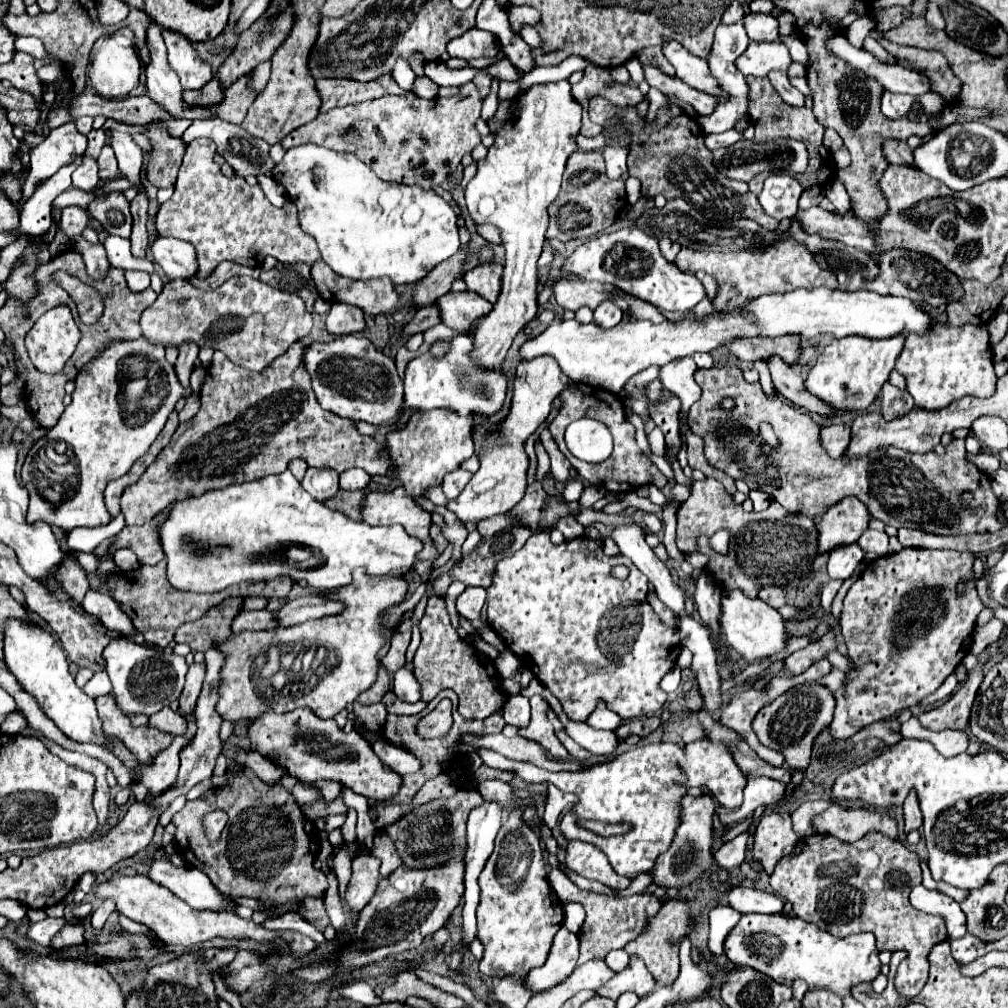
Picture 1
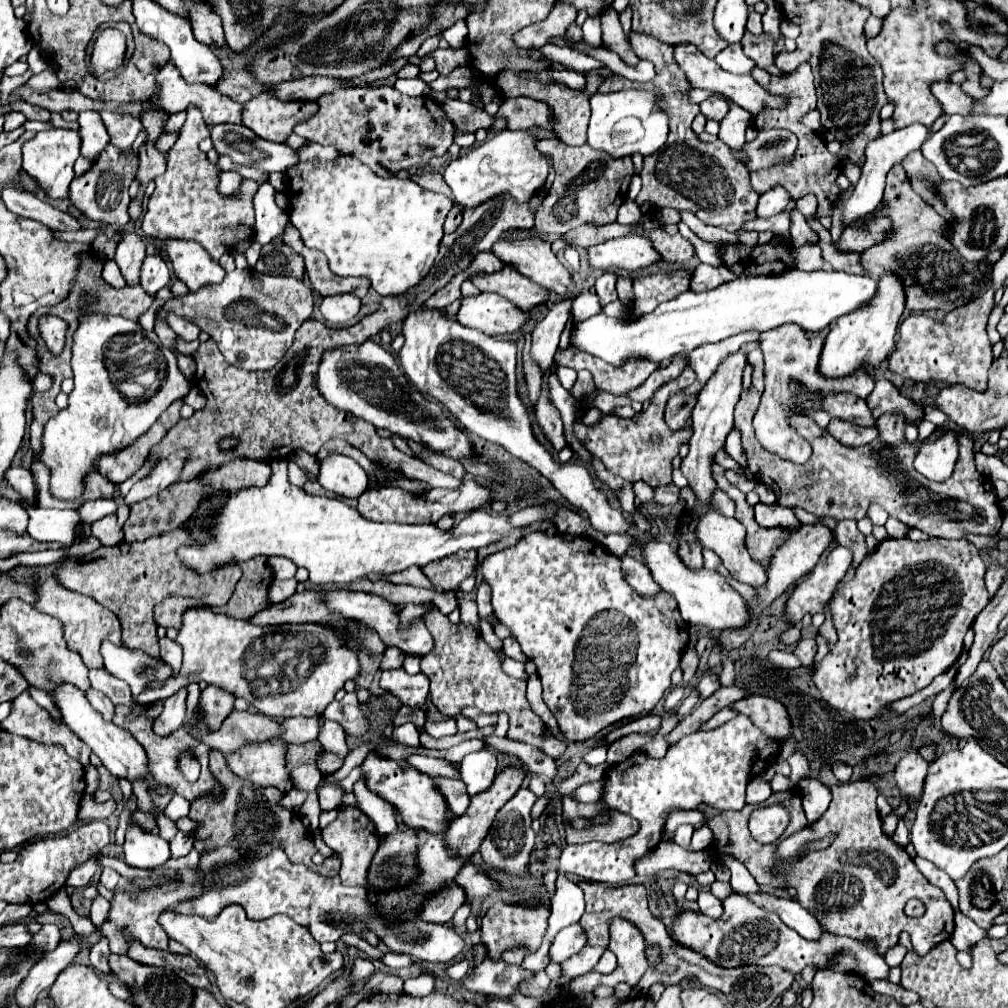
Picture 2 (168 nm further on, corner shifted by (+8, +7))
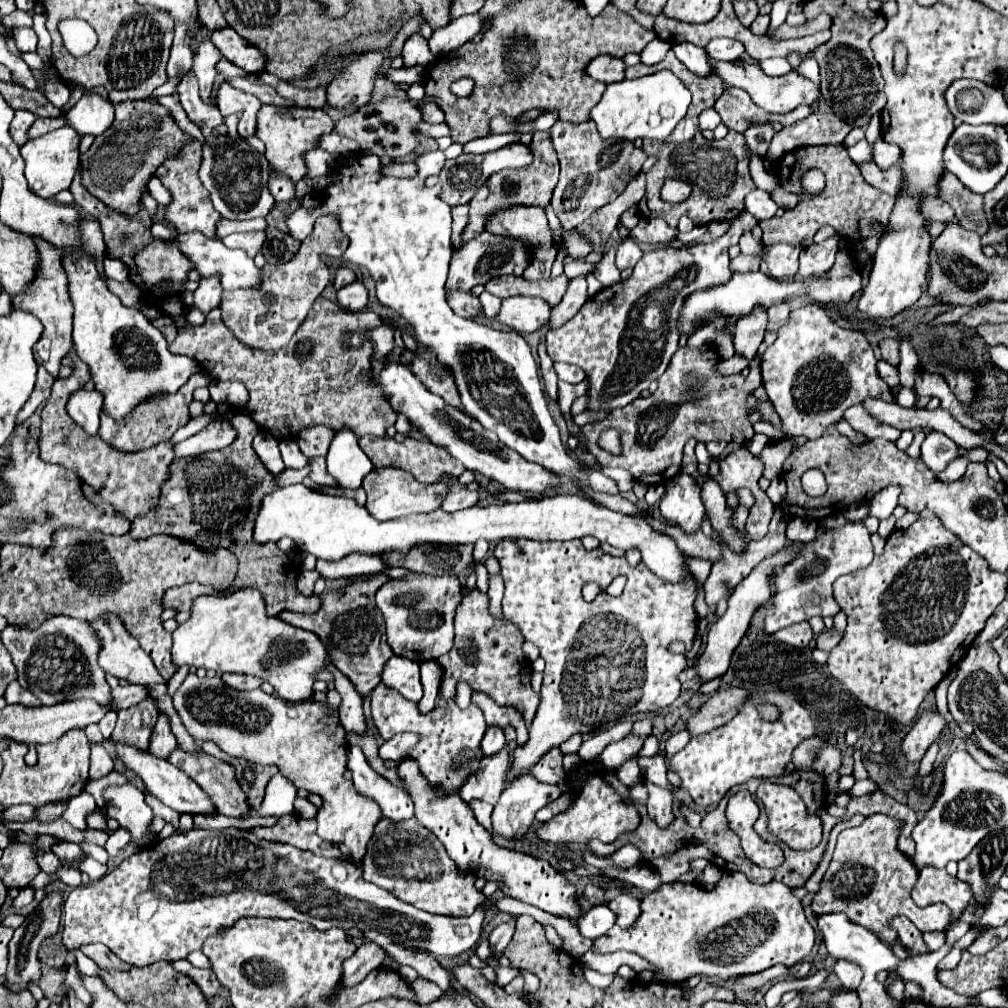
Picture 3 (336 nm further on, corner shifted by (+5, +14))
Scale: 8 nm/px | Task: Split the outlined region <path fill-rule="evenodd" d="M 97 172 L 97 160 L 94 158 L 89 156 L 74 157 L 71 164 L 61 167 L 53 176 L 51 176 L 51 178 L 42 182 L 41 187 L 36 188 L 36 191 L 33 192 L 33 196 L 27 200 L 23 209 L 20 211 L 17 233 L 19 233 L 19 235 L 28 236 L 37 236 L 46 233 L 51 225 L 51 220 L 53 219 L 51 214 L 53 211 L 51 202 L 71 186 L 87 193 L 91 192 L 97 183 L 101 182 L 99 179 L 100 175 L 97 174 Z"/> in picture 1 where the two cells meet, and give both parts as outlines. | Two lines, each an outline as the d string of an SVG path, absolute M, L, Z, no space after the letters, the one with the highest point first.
M84 156L74 157L71 164L61 167L51 178L37 187L19 214L19 235L43 235L51 225L51 202L72 186L72 174L82 165Z
M84 156L82 165L77 167L72 174L72 186L87 193L91 192L97 183L101 182L99 179L100 175L97 172L97 160L89 156Z

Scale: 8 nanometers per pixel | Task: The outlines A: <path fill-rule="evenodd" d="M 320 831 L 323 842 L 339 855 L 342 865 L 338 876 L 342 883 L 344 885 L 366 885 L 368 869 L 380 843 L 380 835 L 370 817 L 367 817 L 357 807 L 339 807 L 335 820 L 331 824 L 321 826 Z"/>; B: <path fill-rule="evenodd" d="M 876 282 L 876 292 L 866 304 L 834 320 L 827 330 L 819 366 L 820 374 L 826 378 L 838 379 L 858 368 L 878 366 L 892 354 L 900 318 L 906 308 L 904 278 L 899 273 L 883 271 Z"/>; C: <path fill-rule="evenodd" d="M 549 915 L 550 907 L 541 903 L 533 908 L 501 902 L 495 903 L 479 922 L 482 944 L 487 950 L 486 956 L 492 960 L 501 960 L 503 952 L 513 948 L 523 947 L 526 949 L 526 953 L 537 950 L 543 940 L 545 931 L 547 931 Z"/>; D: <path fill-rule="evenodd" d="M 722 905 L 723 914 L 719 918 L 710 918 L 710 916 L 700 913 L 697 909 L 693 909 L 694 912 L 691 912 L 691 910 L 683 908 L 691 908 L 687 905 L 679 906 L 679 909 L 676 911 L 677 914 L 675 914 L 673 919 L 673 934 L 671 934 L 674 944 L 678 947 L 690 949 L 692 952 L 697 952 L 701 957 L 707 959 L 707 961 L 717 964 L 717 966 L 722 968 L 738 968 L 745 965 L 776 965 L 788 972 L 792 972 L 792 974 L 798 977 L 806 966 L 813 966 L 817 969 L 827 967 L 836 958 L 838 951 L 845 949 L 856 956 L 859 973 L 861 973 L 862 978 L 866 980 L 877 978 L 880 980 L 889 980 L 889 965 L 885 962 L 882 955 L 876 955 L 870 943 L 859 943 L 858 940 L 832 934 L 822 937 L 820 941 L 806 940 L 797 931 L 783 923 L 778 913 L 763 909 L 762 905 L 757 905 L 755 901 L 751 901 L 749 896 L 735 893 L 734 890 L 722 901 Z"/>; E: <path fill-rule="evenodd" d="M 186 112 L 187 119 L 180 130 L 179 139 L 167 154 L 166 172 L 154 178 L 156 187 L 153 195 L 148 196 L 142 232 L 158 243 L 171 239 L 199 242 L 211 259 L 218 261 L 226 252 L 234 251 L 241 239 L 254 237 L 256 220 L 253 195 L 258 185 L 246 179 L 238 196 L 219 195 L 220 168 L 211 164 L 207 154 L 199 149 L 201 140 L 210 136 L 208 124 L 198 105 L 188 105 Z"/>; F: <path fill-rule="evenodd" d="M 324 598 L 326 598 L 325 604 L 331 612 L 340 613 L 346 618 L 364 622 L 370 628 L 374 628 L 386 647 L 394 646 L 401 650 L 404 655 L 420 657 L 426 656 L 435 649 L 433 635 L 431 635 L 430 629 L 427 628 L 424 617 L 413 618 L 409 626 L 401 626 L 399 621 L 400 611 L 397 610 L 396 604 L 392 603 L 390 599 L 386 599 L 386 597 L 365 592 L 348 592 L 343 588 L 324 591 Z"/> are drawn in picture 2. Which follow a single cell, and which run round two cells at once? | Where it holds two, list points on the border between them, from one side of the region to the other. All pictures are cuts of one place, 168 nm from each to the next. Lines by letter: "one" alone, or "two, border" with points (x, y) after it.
A: one
B: one
C: one
D: one
E: one
F: one

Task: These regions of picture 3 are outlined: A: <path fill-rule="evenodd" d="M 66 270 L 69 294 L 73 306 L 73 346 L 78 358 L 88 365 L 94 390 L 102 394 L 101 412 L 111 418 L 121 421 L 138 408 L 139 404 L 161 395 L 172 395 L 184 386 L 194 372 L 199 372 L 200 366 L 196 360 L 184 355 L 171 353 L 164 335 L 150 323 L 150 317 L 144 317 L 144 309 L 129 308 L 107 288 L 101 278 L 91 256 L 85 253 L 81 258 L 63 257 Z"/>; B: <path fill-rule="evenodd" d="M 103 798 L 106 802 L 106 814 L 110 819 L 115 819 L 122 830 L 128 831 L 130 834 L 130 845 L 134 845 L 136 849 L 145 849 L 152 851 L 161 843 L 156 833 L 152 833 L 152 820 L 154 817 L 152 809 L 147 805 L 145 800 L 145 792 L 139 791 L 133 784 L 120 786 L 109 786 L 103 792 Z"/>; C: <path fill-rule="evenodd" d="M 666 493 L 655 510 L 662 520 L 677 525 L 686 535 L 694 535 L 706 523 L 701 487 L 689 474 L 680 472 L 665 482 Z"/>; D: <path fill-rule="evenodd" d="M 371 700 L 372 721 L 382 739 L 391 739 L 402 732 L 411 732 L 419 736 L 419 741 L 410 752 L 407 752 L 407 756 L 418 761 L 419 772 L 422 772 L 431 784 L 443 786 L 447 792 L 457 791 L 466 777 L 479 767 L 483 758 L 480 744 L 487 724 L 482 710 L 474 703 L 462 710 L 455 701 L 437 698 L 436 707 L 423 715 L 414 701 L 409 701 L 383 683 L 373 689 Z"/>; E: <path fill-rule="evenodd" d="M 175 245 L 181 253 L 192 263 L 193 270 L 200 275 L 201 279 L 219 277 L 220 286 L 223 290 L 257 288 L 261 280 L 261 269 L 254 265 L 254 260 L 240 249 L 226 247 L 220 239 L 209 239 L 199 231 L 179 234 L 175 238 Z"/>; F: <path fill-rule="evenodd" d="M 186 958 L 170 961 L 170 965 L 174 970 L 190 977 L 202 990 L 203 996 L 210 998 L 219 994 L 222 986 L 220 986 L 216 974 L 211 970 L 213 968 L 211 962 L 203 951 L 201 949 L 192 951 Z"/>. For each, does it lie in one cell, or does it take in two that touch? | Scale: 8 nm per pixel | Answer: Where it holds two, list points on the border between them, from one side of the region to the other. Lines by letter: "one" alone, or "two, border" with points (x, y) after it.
A: one
B: one
C: one
D: one
E: one
F: two, border (186, 960), (189, 960), (199, 968), (210, 969)

